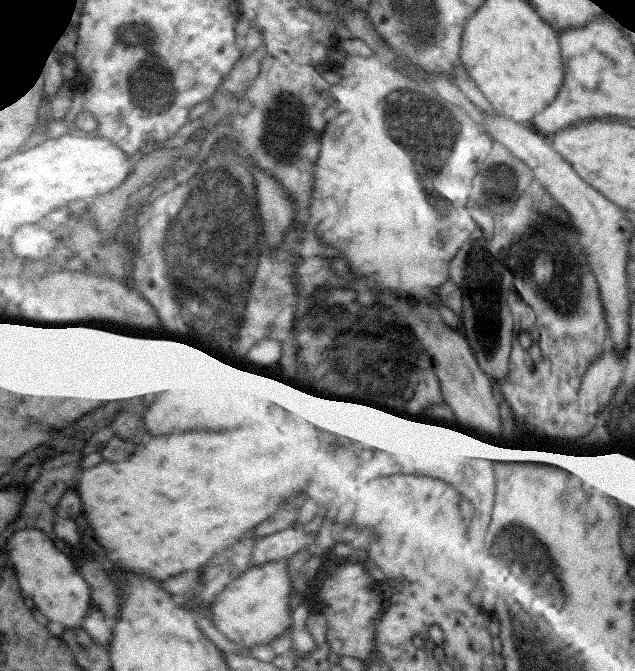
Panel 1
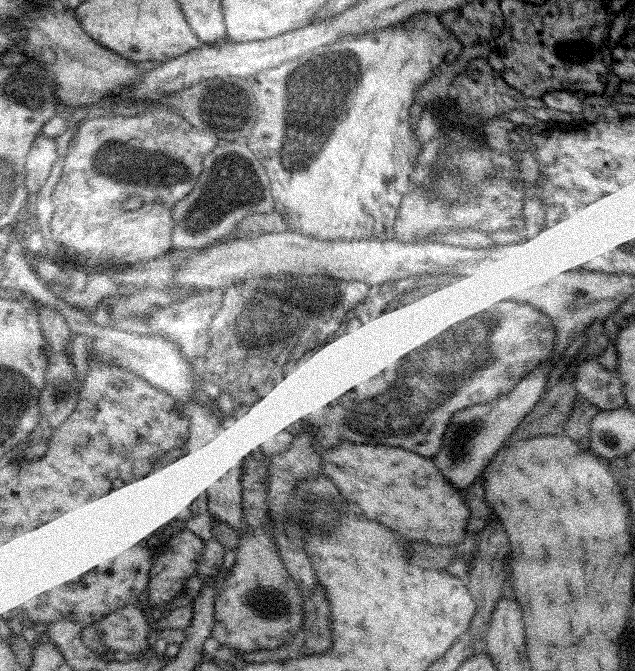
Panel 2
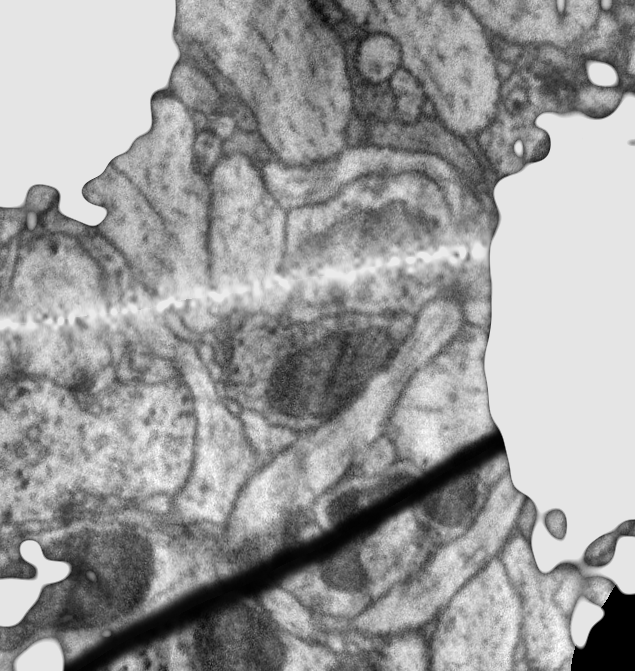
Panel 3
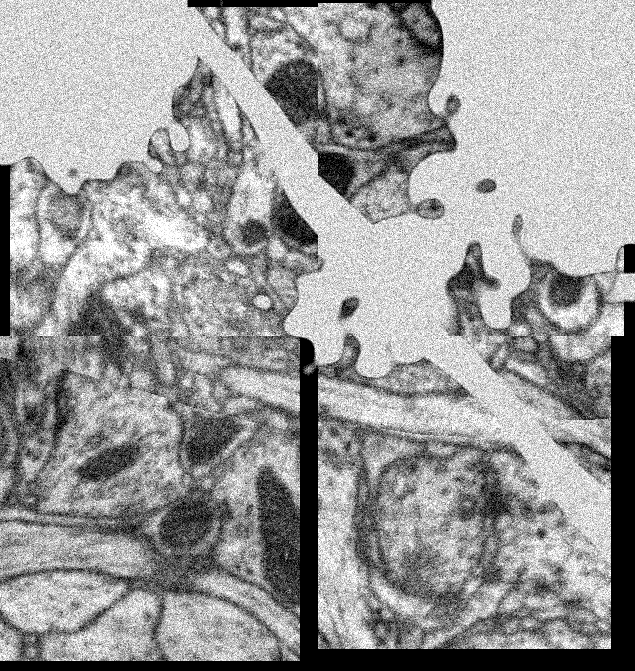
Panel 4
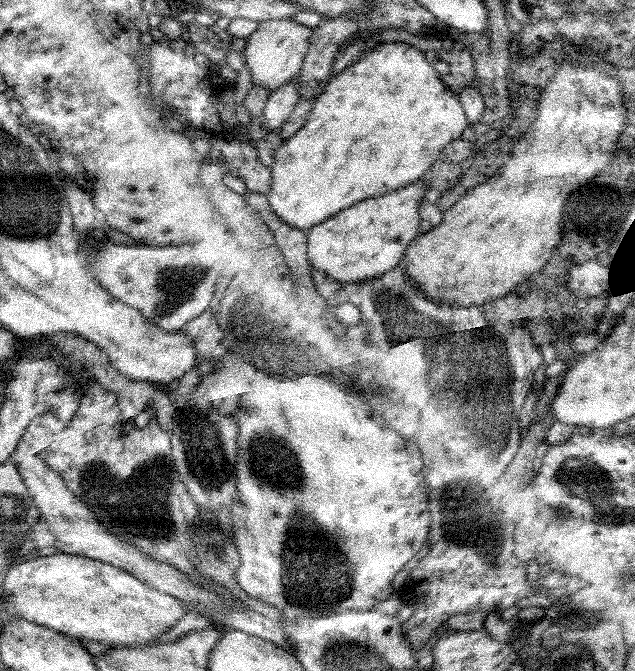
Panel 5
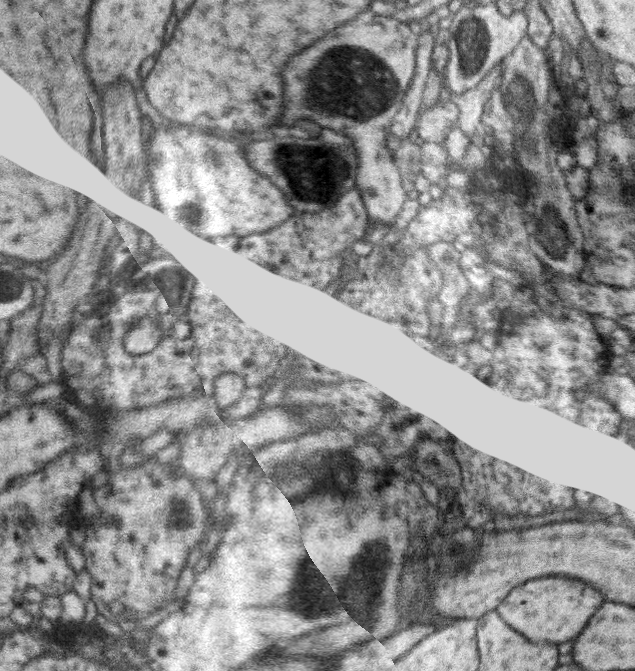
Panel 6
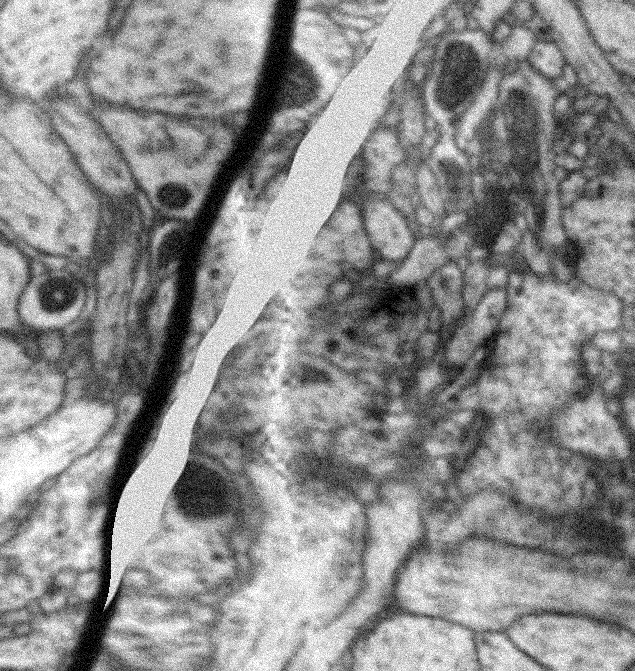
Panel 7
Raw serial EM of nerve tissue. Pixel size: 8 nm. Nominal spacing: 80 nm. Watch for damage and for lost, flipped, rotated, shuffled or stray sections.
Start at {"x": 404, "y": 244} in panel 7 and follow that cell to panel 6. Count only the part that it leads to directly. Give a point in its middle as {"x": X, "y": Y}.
{"x": 350, "y": 87}

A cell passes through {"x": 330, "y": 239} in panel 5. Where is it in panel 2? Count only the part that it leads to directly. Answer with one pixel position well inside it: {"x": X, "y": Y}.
{"x": 403, "y": 492}

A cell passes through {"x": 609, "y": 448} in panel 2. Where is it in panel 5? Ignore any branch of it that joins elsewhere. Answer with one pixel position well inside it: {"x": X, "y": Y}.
{"x": 591, "y": 278}

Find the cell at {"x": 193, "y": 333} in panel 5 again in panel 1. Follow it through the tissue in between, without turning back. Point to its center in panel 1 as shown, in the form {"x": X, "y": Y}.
{"x": 428, "y": 388}

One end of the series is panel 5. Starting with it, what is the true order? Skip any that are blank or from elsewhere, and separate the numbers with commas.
5, 1, 3, 2, 4, 6, 7

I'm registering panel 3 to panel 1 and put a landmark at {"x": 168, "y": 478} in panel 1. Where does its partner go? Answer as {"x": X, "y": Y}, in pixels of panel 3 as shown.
{"x": 175, "y": 187}

